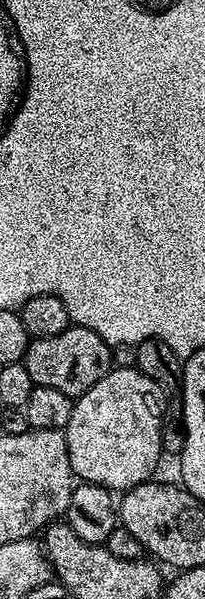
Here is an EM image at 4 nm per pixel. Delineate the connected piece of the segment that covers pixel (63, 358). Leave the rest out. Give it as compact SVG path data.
M72 324L71 328L61 331L61 335L53 335L49 339L34 338L28 344L21 364L29 371L29 379L33 379L35 386L53 387L77 399L85 391L89 391L93 383L111 372L111 350L112 346L105 339L101 339L97 331L89 331L85 327Z

